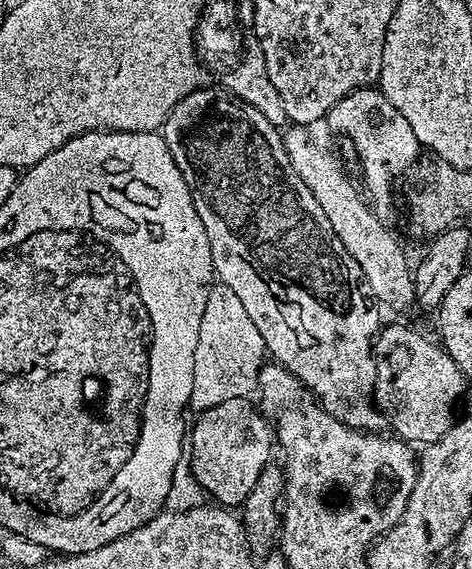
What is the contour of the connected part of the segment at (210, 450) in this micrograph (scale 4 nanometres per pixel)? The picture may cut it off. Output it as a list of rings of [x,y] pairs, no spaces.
[[[248,397],[226,400],[223,404],[217,404],[215,407],[211,407],[206,411],[198,413],[195,418],[197,419],[197,423],[195,423],[194,426],[192,423],[191,433],[187,438],[187,453],[191,460],[191,468],[193,469],[195,480],[199,480],[202,490],[205,491],[206,495],[208,495],[214,503],[220,504],[226,508],[237,508],[245,503],[247,496],[251,492],[251,488],[255,488],[255,480],[259,480],[259,476],[263,472],[263,468],[270,465],[271,458],[269,458],[269,453],[271,453],[272,450],[275,450],[275,434],[271,429],[270,423],[267,421],[265,415],[261,413],[260,409],[258,409],[254,403],[252,406],[251,402],[252,401],[250,401]]]

